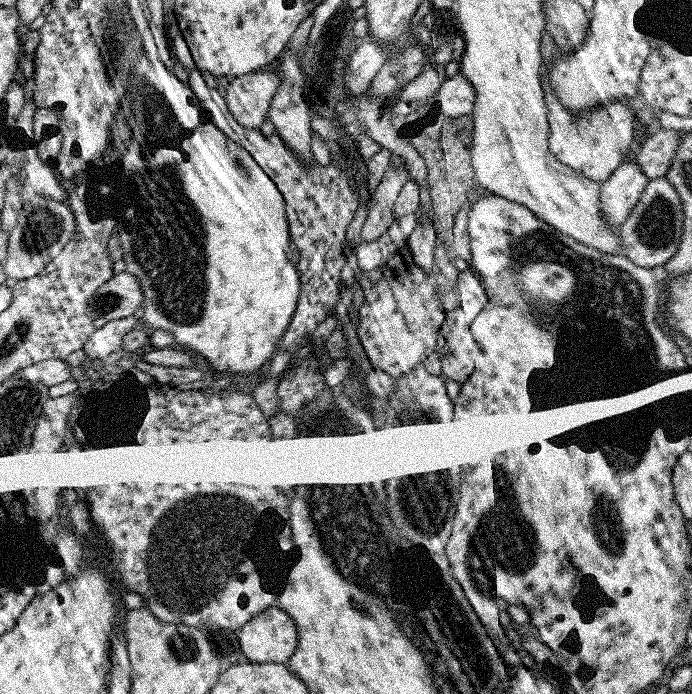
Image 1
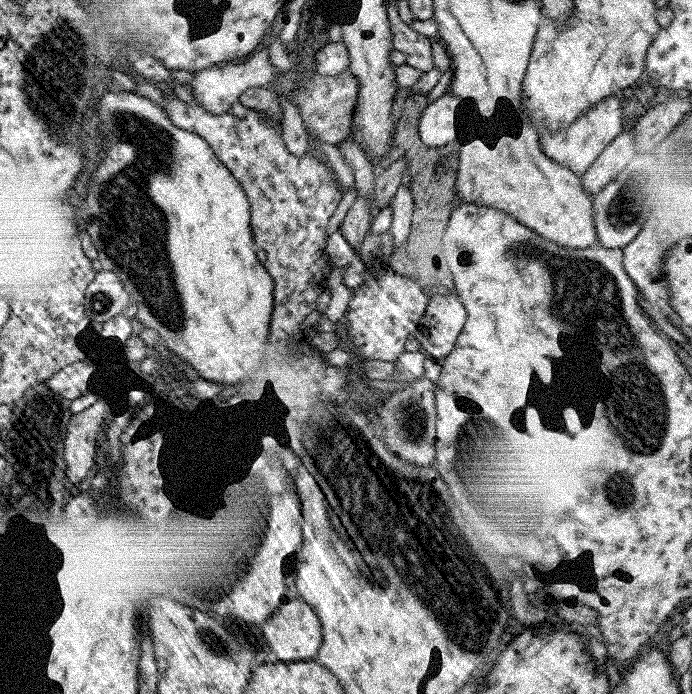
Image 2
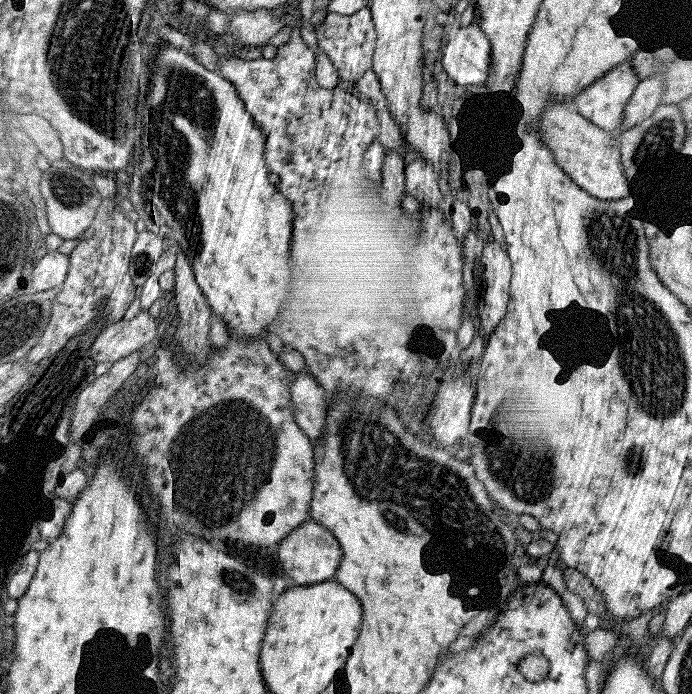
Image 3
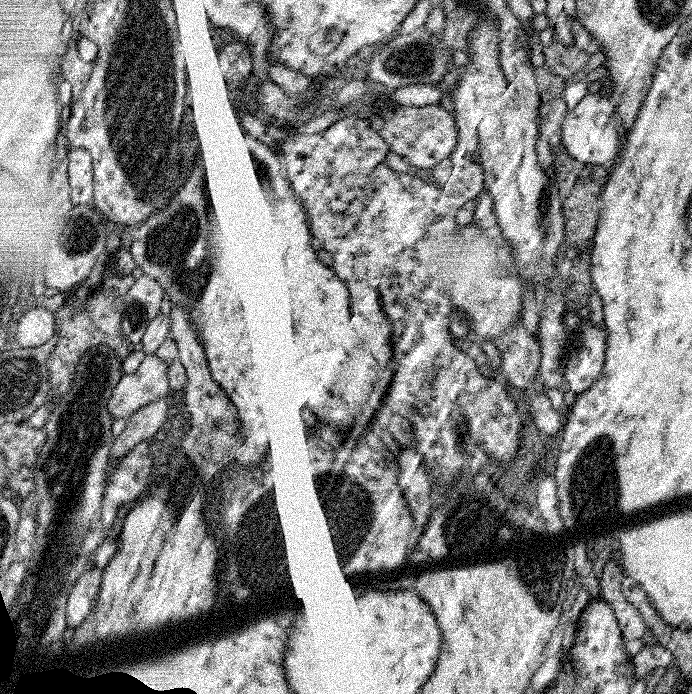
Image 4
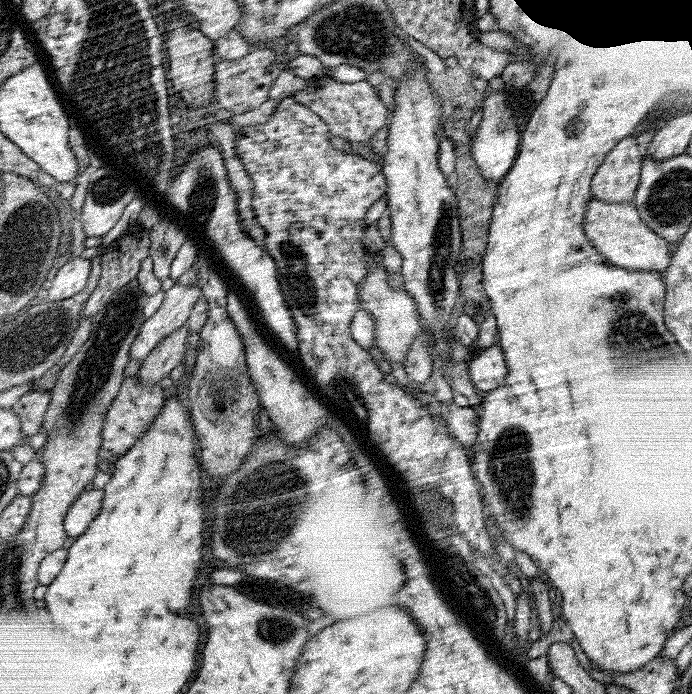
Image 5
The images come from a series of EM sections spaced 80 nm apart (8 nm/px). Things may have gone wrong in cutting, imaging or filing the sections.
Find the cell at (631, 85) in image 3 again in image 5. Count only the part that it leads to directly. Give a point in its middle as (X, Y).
(615, 178)

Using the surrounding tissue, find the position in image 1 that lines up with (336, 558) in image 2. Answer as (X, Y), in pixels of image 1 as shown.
(327, 586)

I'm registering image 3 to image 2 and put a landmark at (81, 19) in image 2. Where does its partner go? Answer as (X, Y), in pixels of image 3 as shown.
(124, 0)

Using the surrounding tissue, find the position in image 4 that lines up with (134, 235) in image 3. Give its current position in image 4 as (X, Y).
(129, 288)

